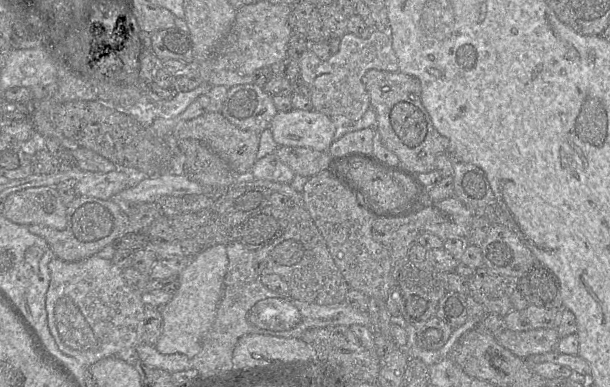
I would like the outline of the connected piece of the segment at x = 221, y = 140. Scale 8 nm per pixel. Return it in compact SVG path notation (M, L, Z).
M208 112L192 120L179 122L173 130L178 139L194 139L218 154L239 176L246 176L257 161L259 134L241 130L233 125L221 112Z

